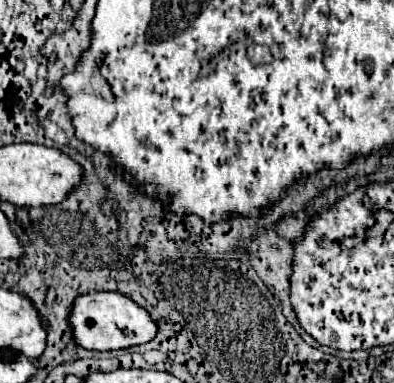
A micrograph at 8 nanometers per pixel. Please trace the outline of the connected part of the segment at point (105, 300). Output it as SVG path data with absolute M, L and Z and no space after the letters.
M89 292L75 298L67 320L71 324L71 336L79 346L101 352L119 350L149 342L155 336L157 324L153 324L149 312L133 304L133 300L129 300L127 296L117 296L117 294L119 292Z

